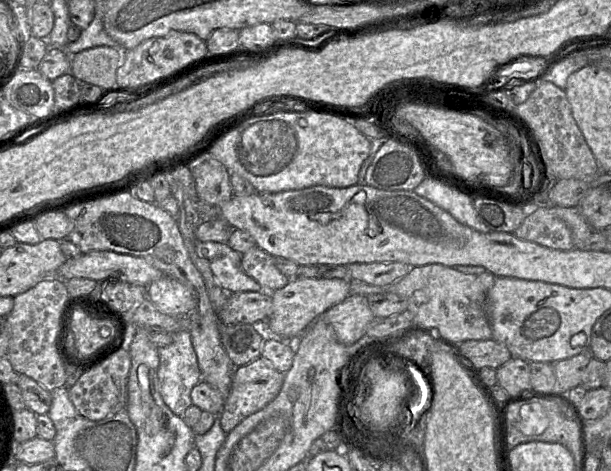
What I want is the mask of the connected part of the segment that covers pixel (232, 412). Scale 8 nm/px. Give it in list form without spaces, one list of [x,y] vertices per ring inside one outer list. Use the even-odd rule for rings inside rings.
[[[262,356],[246,365],[236,367],[232,376],[230,393],[220,414],[223,431],[228,434],[245,418],[273,401],[282,388],[284,377],[285,373],[275,369]]]

